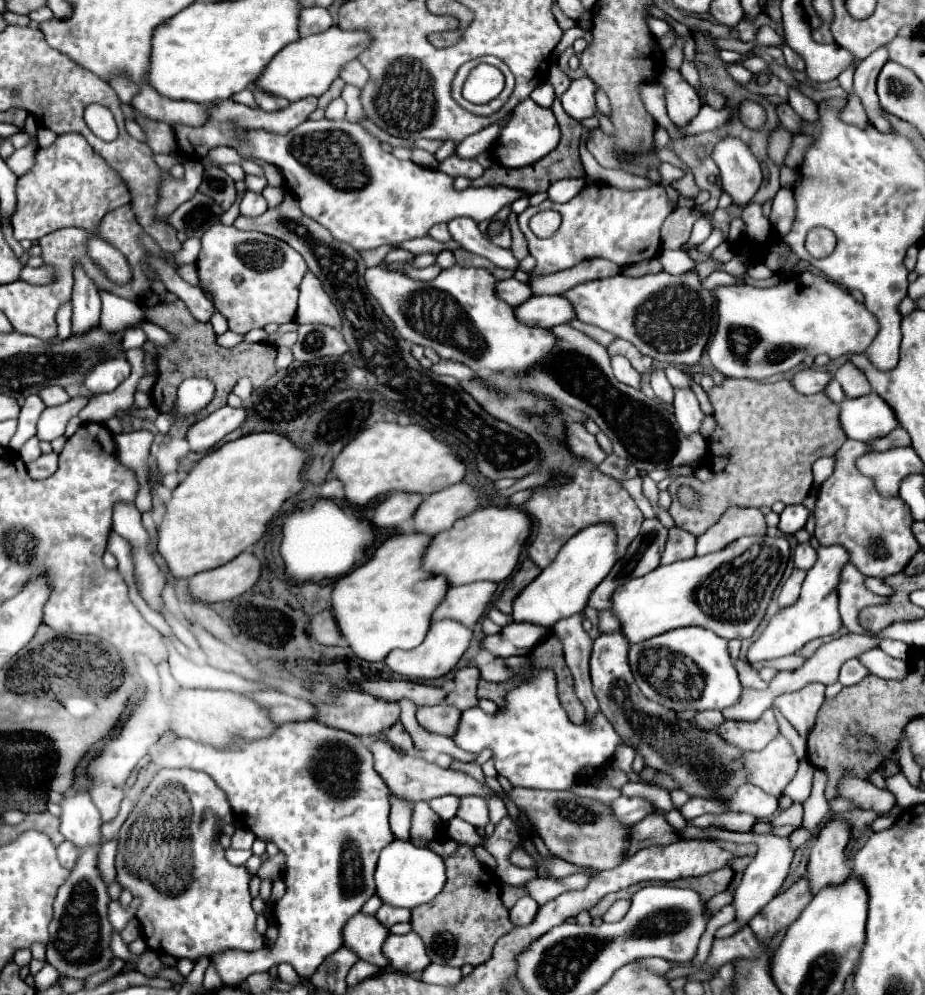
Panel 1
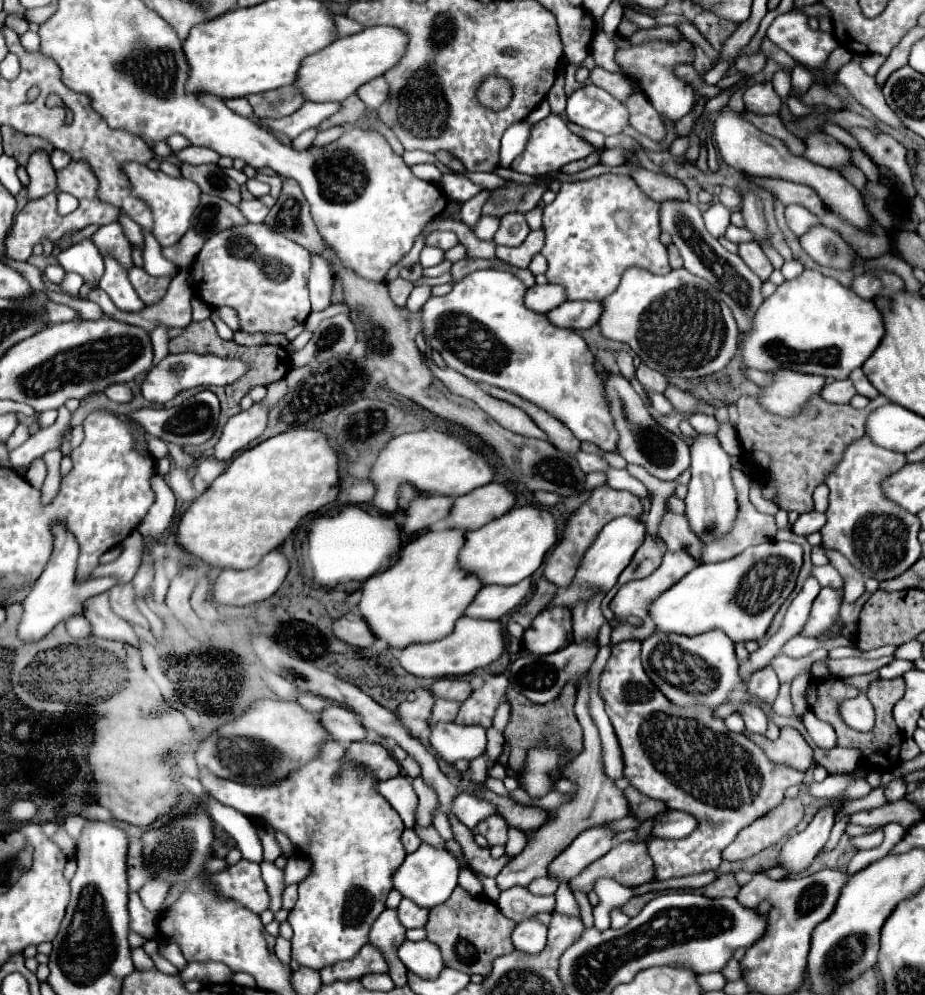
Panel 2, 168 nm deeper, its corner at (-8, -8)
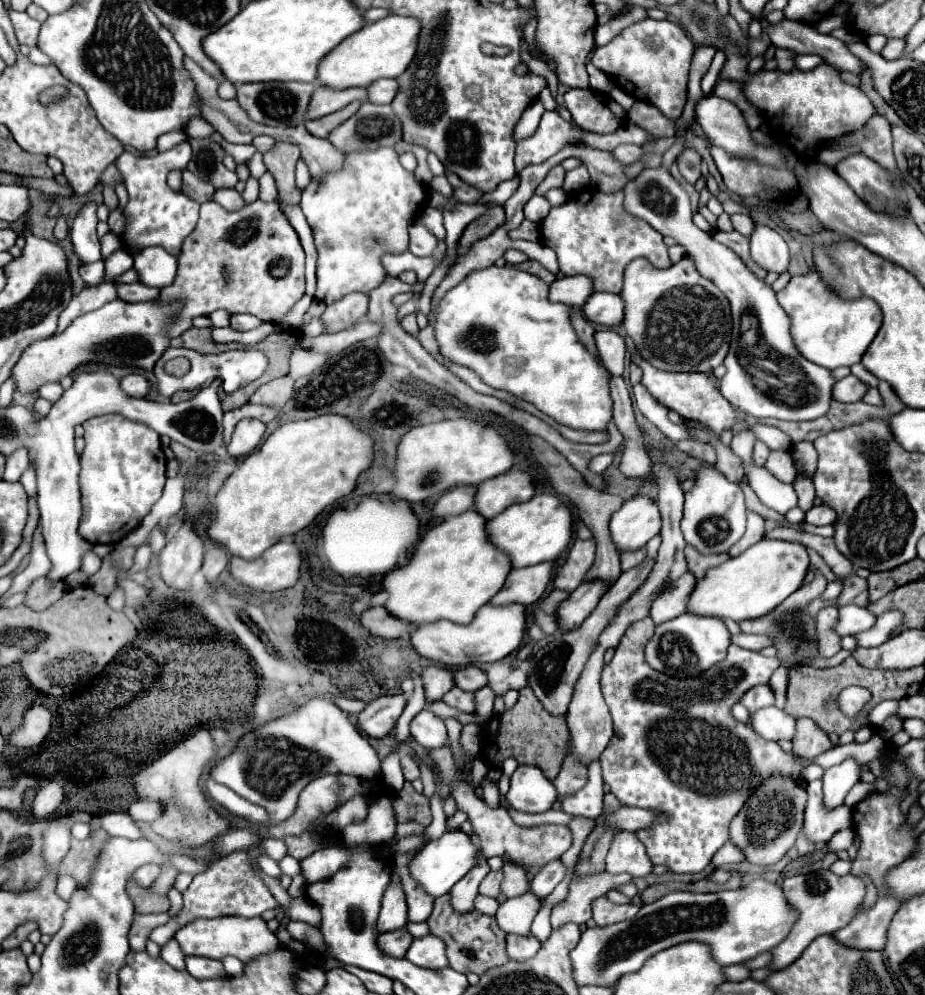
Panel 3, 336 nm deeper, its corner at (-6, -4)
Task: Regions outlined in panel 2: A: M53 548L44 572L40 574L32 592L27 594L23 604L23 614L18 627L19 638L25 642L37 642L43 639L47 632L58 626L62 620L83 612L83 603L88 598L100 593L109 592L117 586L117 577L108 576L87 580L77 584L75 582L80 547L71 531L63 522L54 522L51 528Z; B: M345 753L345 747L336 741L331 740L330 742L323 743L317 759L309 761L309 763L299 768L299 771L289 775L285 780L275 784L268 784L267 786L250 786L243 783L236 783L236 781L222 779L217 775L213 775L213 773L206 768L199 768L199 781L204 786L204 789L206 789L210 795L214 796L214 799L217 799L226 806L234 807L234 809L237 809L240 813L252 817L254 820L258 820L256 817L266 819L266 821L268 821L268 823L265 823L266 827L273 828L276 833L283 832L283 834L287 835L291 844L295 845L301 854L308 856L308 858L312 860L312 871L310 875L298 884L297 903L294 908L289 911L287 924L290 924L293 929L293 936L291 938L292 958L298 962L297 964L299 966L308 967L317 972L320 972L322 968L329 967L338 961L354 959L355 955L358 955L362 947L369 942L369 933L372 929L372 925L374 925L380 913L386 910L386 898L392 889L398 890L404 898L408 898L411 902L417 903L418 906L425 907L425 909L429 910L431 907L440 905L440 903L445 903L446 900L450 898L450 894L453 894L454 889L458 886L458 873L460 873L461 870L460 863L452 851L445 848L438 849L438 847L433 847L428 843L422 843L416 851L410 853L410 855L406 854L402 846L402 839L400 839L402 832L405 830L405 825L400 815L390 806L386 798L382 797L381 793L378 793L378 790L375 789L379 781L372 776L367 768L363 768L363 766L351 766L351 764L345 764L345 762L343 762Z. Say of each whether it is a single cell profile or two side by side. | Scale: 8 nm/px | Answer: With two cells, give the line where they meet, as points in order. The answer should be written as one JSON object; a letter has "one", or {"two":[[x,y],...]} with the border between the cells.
{"A":"one","B":{"two":[[406,854],[393,873],[393,888]]}}

